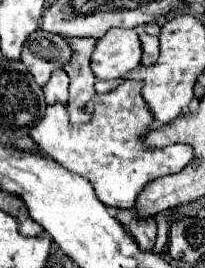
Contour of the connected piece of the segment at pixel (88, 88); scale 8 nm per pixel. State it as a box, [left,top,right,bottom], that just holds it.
[64,37,96,123]

